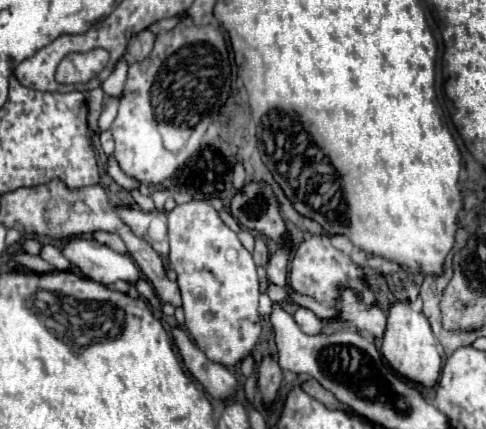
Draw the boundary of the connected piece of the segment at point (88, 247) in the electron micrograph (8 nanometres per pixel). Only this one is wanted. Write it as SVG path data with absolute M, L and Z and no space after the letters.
M72 238L62 252L86 278L100 284L112 284L116 280L136 284L140 280L140 270L128 254L118 254L94 238Z

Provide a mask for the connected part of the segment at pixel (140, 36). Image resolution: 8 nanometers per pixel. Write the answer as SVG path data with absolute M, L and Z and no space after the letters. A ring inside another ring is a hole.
M142 30L138 34L134 34L128 42L128 48L126 48L126 54L124 58L128 60L128 64L132 62L138 62L138 60L144 60L150 52L152 52L152 46L154 46L154 40L156 40L156 34L152 30Z

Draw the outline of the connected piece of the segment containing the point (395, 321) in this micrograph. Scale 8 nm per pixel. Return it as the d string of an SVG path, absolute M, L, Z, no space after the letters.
M394 302L390 306L380 350L382 350L382 356L390 362L390 366L404 378L418 382L422 386L436 384L436 380L440 376L440 368L442 368L442 358L436 348L436 338L430 330L428 318L422 312L412 310L410 302Z

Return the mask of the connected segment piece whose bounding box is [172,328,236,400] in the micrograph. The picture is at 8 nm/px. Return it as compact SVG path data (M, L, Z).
M172 328L172 336L190 374L210 392L212 398L228 400L228 396L234 392L236 378L222 364L208 360L182 328Z

